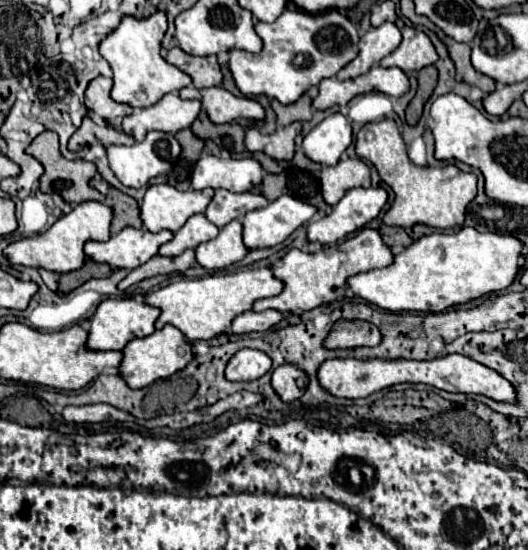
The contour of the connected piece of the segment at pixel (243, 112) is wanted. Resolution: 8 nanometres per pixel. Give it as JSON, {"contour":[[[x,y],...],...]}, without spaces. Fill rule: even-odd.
{"contour":[[[223,86],[203,88],[201,104],[203,104],[207,116],[215,124],[233,122],[237,118],[247,118],[247,120],[263,120],[265,118],[265,110],[257,100],[245,98],[245,96],[233,96]]]}

